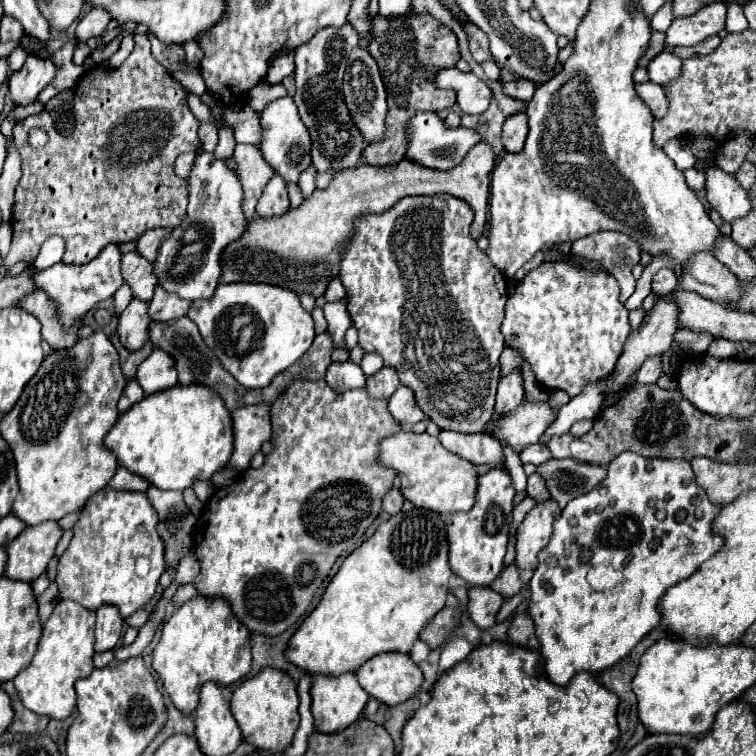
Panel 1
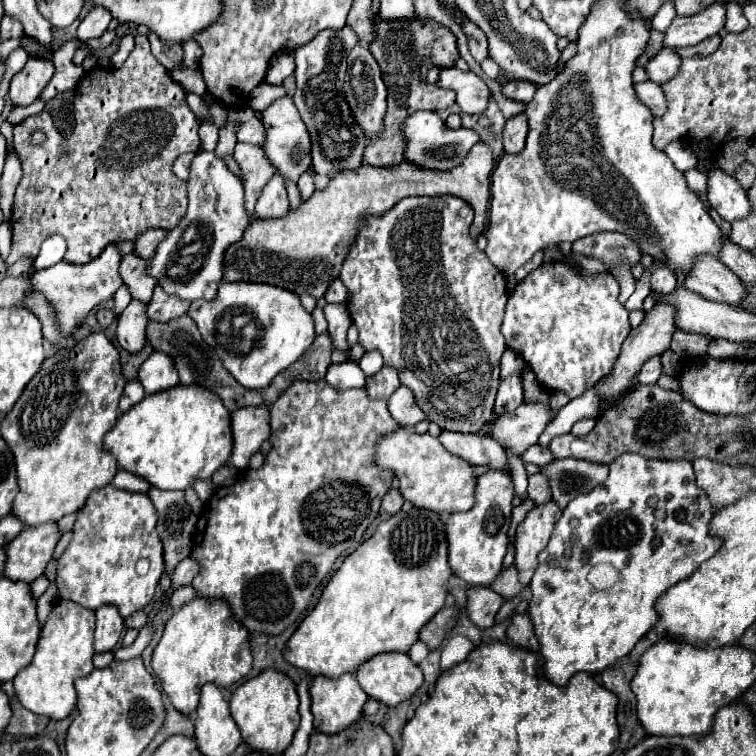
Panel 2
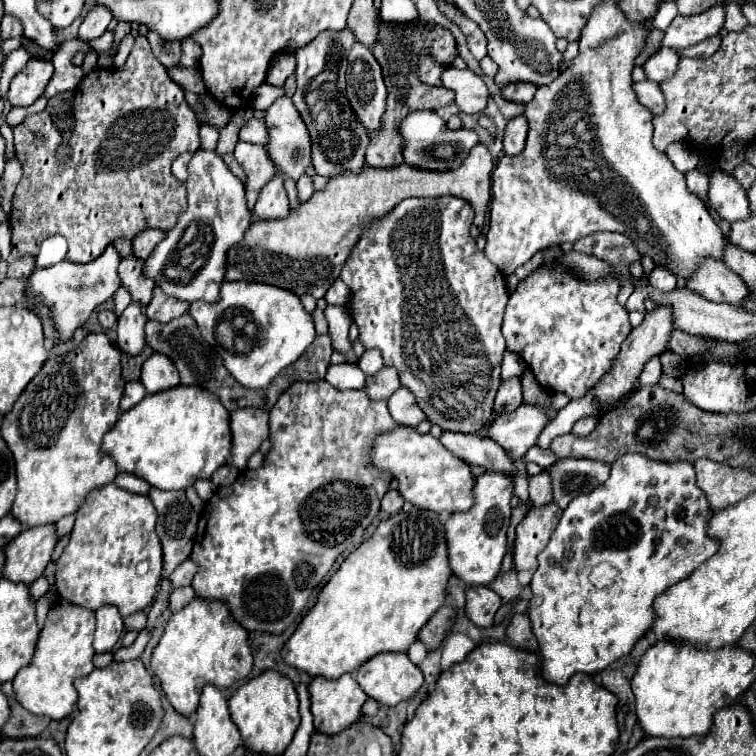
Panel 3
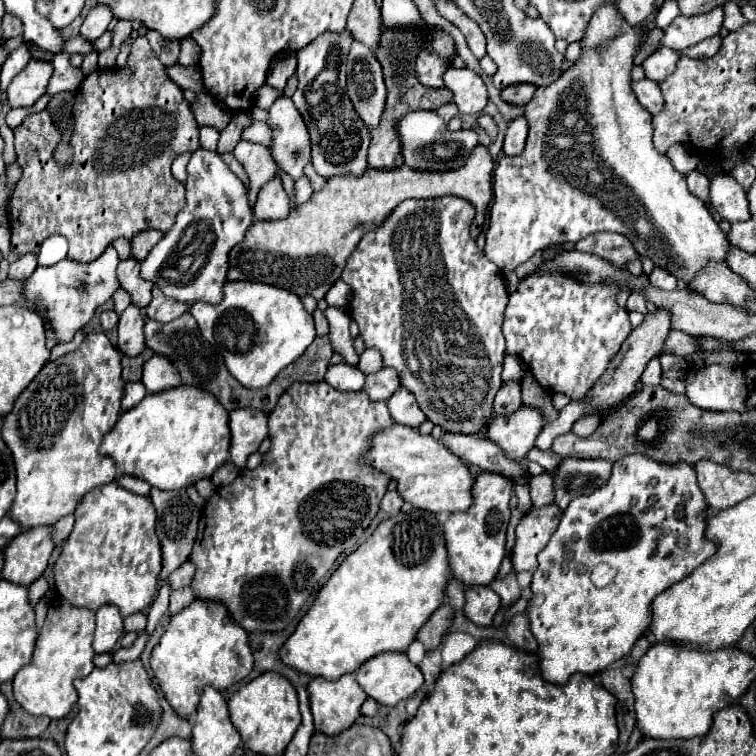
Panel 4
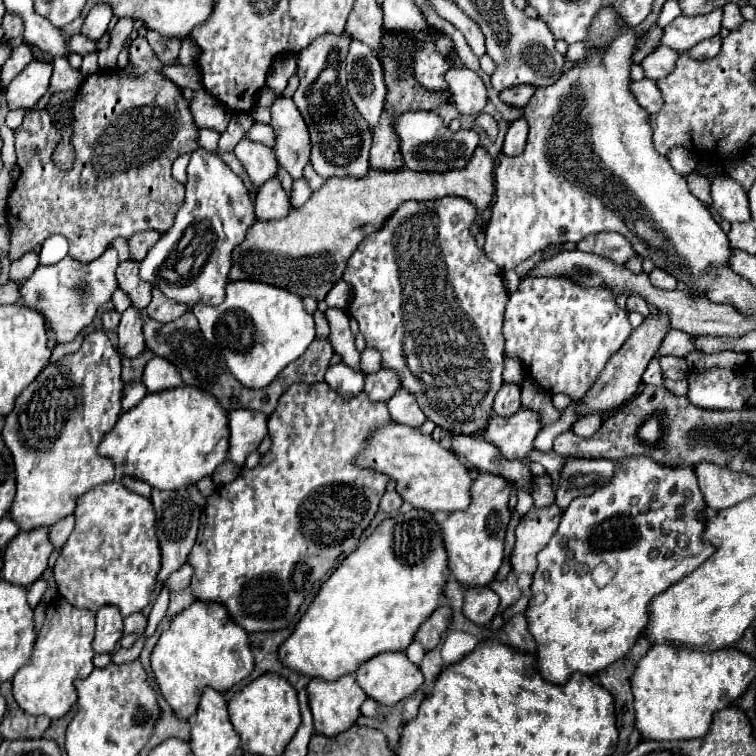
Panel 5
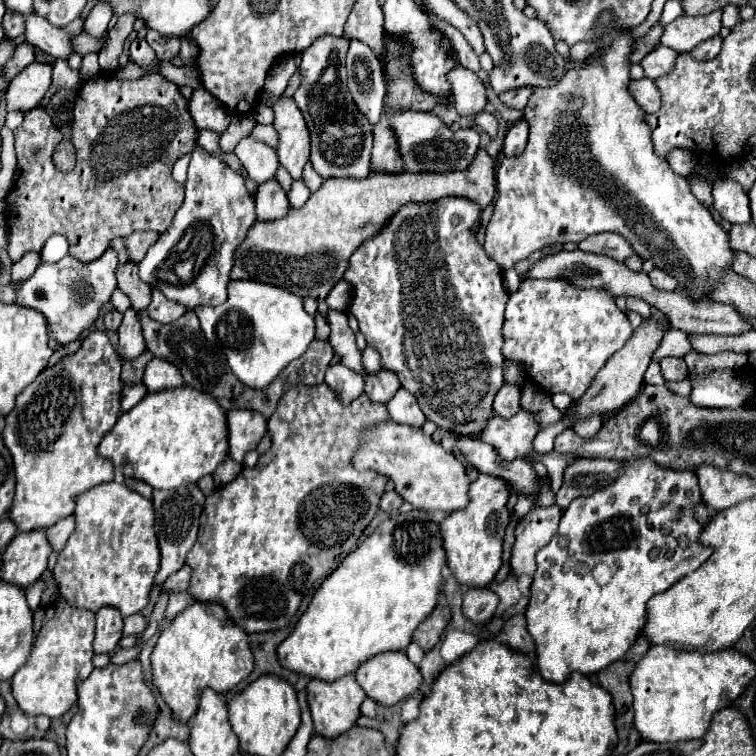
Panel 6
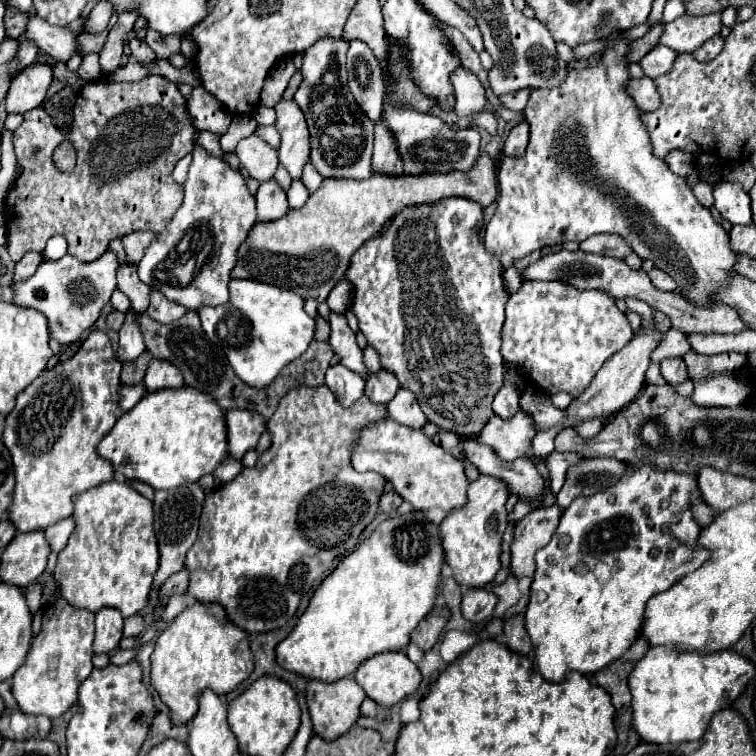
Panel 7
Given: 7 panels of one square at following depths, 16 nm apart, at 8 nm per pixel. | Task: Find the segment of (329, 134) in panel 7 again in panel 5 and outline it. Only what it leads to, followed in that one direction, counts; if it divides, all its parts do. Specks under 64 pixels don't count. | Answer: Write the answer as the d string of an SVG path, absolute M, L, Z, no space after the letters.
M324 34L308 48L298 52L300 86L292 96L296 108L306 120L312 138L312 166L322 178L332 176L364 176L368 172L368 150L372 134L368 124L356 112L346 90L346 54L352 36Z

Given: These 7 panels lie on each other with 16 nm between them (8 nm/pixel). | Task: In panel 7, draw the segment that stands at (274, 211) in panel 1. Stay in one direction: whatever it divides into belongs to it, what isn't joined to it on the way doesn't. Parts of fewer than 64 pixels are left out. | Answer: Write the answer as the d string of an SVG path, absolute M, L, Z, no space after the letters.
M274 178L260 184L256 192L256 210L258 210L260 222L278 220L290 210L286 192L280 188L280 184Z

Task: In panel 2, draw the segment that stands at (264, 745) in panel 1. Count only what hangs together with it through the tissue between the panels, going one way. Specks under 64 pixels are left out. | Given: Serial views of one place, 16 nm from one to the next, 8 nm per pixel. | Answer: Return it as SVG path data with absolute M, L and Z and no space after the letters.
M266 668L258 676L238 686L238 690L232 694L230 700L230 712L246 744L250 744L258 752L282 754L290 746L294 732L300 724L296 684L286 674L274 668Z

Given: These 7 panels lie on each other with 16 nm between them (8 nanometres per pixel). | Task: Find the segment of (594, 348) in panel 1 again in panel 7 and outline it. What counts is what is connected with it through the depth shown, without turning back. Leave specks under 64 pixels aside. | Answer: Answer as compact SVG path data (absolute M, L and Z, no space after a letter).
M524 280L520 290L510 294L506 302L506 322L502 328L502 356L504 364L517 366L528 376L536 390L549 396L568 392L572 398L580 396L594 380L604 362L618 352L632 338L632 326L624 312L618 310L612 296L600 290L578 290L562 280Z

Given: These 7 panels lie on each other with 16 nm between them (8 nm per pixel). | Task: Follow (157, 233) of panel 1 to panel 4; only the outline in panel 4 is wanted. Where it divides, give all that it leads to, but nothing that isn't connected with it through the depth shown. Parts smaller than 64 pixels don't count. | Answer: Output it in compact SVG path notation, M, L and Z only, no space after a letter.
M144 230L136 234L132 238L132 256L136 256L136 260L144 260L150 254L150 250L162 240L162 236L164 232L160 230Z

